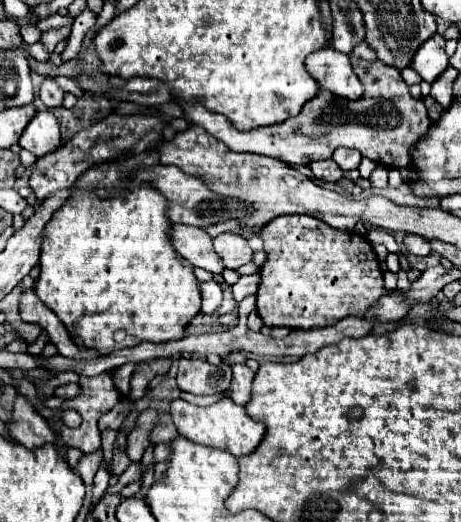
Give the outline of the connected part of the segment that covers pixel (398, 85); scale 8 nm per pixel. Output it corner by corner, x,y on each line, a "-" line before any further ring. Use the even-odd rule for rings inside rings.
352,57
352,67
364,83
364,97
350,101
320,89
318,95
302,107
298,117
290,117
284,123
246,133
234,129
234,125
230,125
230,121
226,121
226,117
220,113
206,111
206,107
200,103
182,103
180,107
188,121
204,127
212,137
218,137
222,143
226,143
230,151
250,151
274,157
288,165
308,165
318,159
330,159
338,147
350,147
358,149
362,157
368,157
378,165
396,169
410,165
414,145
426,137
432,125
422,99
414,99
410,95
408,85
400,77
398,69
356,57

